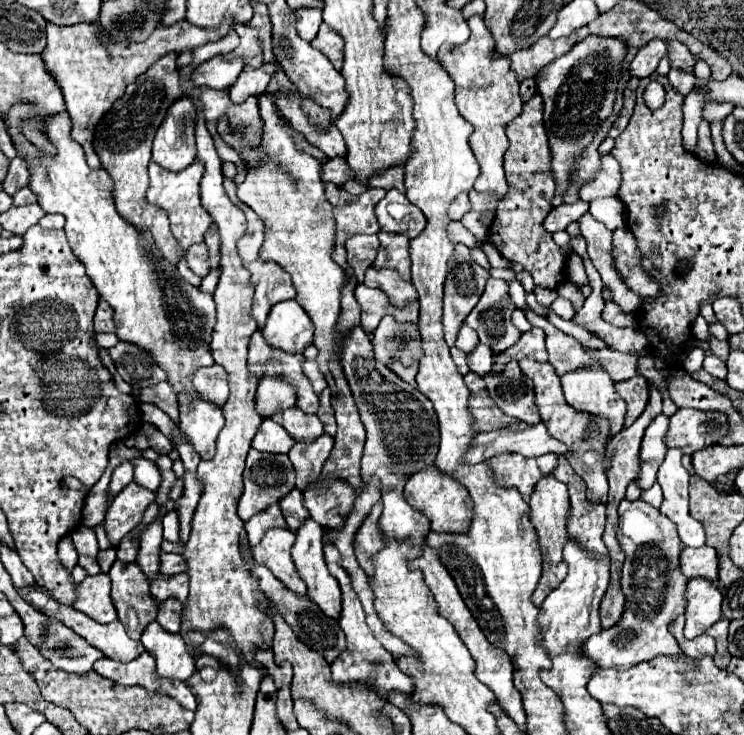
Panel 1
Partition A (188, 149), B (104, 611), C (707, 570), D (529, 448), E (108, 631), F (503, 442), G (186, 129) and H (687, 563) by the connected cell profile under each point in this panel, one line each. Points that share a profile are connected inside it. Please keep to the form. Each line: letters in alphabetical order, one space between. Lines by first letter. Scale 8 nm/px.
A G
B
C H
D F
E

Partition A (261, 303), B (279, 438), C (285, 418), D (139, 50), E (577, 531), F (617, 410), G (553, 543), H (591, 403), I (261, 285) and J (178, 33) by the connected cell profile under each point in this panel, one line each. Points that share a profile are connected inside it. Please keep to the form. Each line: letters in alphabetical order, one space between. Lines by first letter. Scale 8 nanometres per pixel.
A I
B
C
D J
E
F H
G

